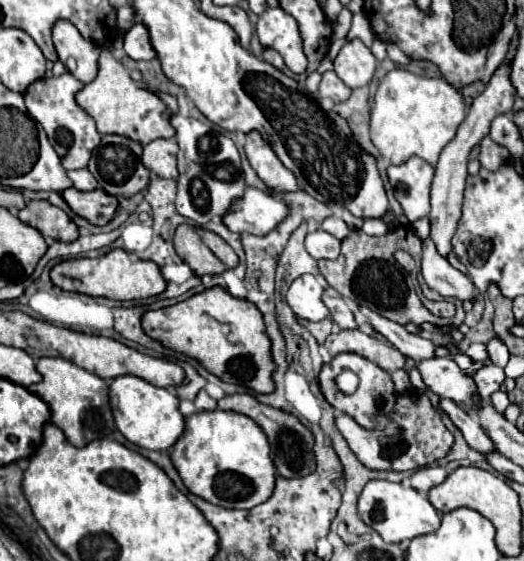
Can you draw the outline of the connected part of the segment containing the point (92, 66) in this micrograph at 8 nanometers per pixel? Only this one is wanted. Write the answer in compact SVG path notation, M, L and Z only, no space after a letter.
M58 20L52 26L52 42L58 52L58 58L64 64L70 58L76 60L76 66L72 68L74 78L78 78L82 84L88 84L96 78L100 50L90 40L84 40L72 22Z

